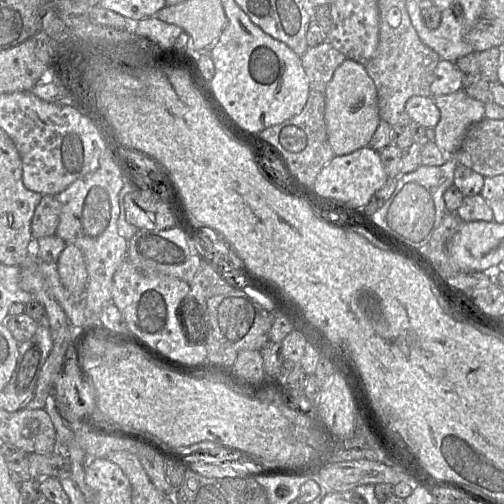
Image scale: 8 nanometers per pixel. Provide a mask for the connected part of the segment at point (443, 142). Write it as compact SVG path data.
M462 89L432 98L440 111L439 122L433 128L434 142L444 153L453 156L468 128L485 118L485 103L471 98Z

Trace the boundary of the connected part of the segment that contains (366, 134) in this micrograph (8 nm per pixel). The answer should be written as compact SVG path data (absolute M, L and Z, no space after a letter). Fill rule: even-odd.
M345 59L334 71L325 92L326 131L334 156L368 146L380 120L376 87L364 65Z

